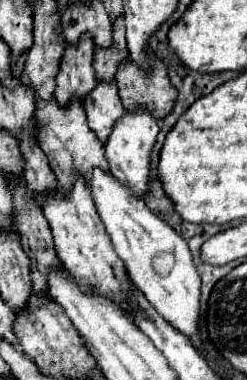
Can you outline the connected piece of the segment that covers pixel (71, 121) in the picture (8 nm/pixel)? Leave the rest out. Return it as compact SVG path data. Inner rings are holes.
M37 98L35 116L39 120L39 146L47 154L49 166L55 172L59 186L65 192L71 192L77 178L83 178L85 184L89 184L93 168L101 168L103 172L109 172L103 144L97 140L95 132L91 132L91 128L87 126L87 116L79 100L75 100L69 108L61 108L55 100L43 104L43 100Z

